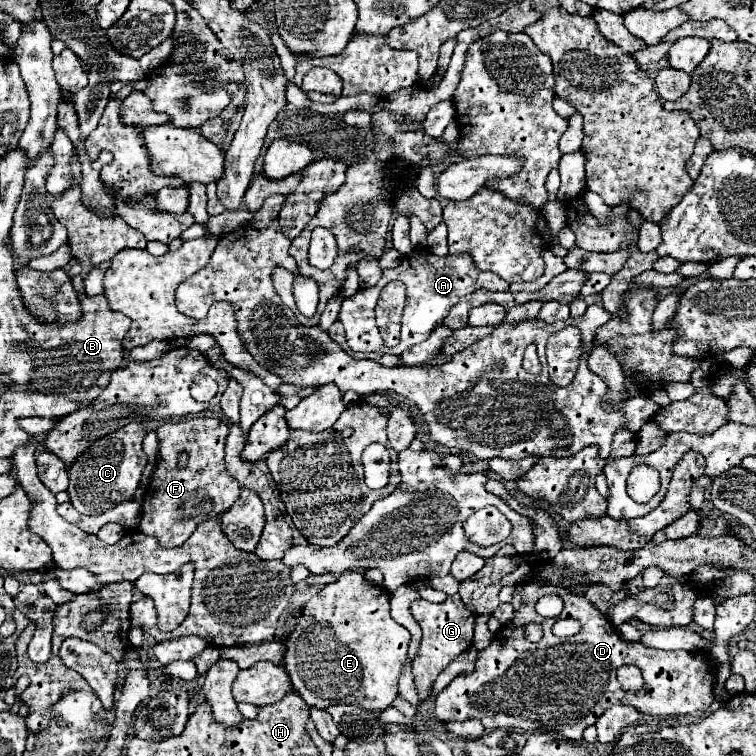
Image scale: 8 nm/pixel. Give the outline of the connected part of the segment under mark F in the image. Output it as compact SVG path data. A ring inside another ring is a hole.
M184 417L180 421L166 421L156 429L160 439L160 457L142 501L142 521L138 529L154 535L164 549L182 545L198 523L216 517L230 509L240 495L240 485L228 475L224 463L224 443L230 427L214 417ZM188 451L190 459L184 469L176 467L178 453Z

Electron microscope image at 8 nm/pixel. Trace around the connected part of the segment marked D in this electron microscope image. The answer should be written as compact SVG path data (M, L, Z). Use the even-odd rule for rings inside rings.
M526 583L520 585L512 597L512 607L516 609L516 619L504 625L496 633L492 643L478 653L476 669L472 673L458 675L452 683L436 695L436 719L440 723L450 721L466 721L478 719L486 729L520 729L520 731L554 731L566 737L568 741L580 741L582 733L588 725L594 725L598 717L612 705L632 705L640 713L648 715L688 715L698 709L708 709L714 701L714 665L706 661L706 651L660 651L652 647L644 647L642 643L624 643L620 639L616 627L610 623L606 615L602 615L586 597L576 597L563 587L549 584ZM546 594L557 594L564 601L564 611L558 617L546 619L534 611L536 601ZM572 617L580 621L582 629L574 637L556 637L552 633L552 625L558 619ZM528 623L538 623L542 627L542 639L532 643L526 639L524 631ZM622 665L636 665L642 671L644 687L640 693L624 693L620 683L616 681L616 669Z

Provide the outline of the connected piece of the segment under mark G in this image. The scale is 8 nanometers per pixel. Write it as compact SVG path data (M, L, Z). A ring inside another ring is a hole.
M458 593L456 595L450 595L444 603L430 603L426 599L416 599L416 603L412 603L410 611L420 624L420 627L422 627L420 651L418 651L416 659L412 659L412 675L414 675L418 697L420 697L420 701L424 701L424 699L430 697L432 683L436 681L438 673L452 659L456 659L462 651L466 651L472 645L476 617L474 617L472 611L468 611L464 607L464 603L460 601L460 595Z

